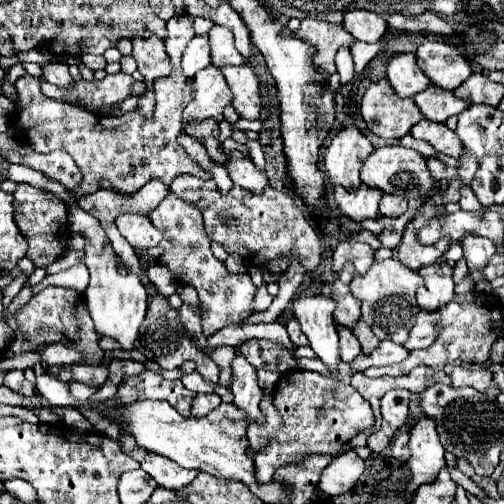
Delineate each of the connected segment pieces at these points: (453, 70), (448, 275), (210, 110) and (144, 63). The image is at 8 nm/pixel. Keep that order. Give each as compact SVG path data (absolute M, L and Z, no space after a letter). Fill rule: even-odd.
M424 41L416 51L416 61L432 85L448 91L454 91L472 73L466 57L444 41Z
M436 261L418 271L424 285L418 289L418 305L424 311L436 311L454 297L452 267L446 261Z
M214 65L202 69L194 77L194 95L182 113L182 125L204 119L224 119L222 109L232 99L232 93L222 79L222 71Z
M148 37L148 39L132 39L134 45L134 59L138 63L138 71L144 75L144 83L148 87L148 91L152 91L152 83L158 77L166 77L172 73L172 65L170 59L164 51L164 41L160 41L158 37Z

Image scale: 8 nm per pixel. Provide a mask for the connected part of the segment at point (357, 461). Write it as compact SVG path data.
M348 449L322 471L318 491L326 497L344 495L354 487L362 471L364 471L364 461L354 453L354 449Z

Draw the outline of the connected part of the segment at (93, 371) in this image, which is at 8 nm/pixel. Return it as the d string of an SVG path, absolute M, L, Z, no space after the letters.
M72 365L72 377L66 381L66 385L72 383L88 383L90 387L100 387L108 379L108 369L102 365Z

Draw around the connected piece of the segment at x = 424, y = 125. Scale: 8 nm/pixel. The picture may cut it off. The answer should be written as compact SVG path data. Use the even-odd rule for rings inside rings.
M422 119L420 123L416 123L412 127L410 133L414 139L428 141L436 151L440 151L444 155L458 159L462 153L462 145L460 145L458 135L454 131L450 131L444 123L432 123L428 119Z

